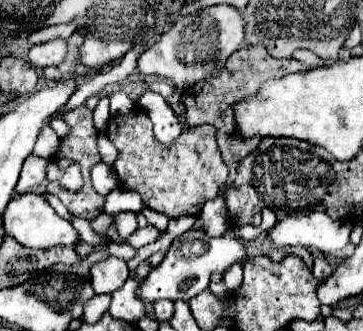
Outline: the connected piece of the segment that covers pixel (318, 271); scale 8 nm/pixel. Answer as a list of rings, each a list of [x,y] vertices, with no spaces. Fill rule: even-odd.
[[[308,249],[308,251],[312,254],[314,259],[313,277],[315,277],[319,283],[323,283],[323,281],[333,273],[333,269],[331,269],[329,261],[327,261],[323,255],[314,255],[313,249]]]

